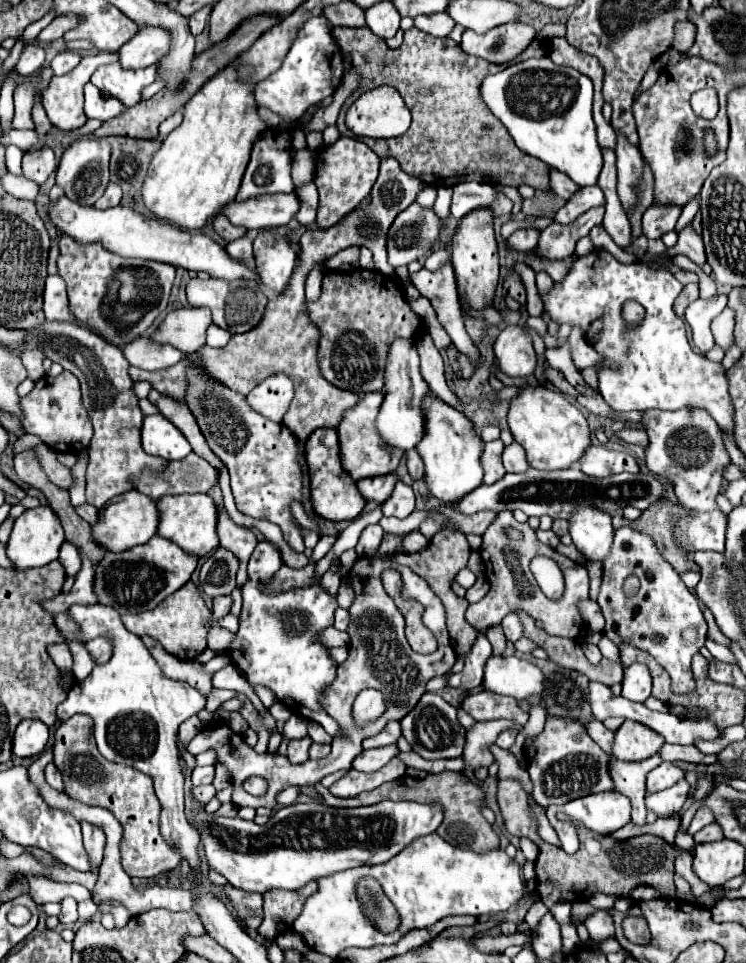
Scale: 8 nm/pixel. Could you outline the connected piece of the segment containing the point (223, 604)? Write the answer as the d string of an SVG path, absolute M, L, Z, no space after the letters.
M222 595L220 597L214 597L214 607L212 607L214 619L218 619L222 615L228 615L230 605L232 605L232 597L230 595L226 595L226 597L222 597Z

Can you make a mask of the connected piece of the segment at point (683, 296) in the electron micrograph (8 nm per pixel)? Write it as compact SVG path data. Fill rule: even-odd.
M688 283L688 285L684 285L682 293L678 295L678 299L676 299L676 303L674 303L676 315L678 315L678 317L684 317L686 307L688 307L692 301L696 301L696 299L698 299L698 283Z

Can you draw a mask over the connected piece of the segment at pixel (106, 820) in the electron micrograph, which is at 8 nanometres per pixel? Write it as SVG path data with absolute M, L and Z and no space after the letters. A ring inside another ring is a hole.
M48 747L46 751L42 751L42 755L38 755L38 759L28 767L30 771L30 779L32 783L40 789L42 797L46 799L46 803L50 807L56 807L56 809L62 809L62 811L68 811L68 813L74 813L76 819L84 819L84 821L90 821L94 825L100 825L106 833L106 851L104 851L104 861L98 869L98 881L96 881L96 887L94 887L94 893L92 893L92 901L94 903L106 903L106 901L118 901L122 903L130 915L138 915L142 911L148 911L148 909L156 909L156 907L162 907L162 909L168 909L168 911L190 911L192 909L192 893L188 889L182 889L182 887L146 887L146 889L136 889L132 885L132 879L130 875L122 869L122 863L120 863L120 841L122 841L122 825L114 819L114 815L106 809L100 809L100 807L86 807L82 805L80 801L74 801L72 797L68 797L66 793L60 793L56 789L52 789L46 779L44 779L44 767L52 761L52 747Z

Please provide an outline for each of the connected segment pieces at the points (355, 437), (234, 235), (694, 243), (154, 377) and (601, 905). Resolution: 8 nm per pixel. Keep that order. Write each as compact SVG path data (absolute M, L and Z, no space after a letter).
M366 393L358 405L354 405L352 409L348 409L342 417L342 421L338 423L336 431L338 431L338 441L340 441L340 461L346 469L346 473L350 473L350 477L354 481L360 481L364 477L378 477L378 475L386 475L386 473L394 473L402 453L386 447L378 441L376 447L376 429L374 429L374 419L380 411L384 395L382 393Z
M218 215L218 217L214 217L212 219L212 225L214 225L214 231L226 241L226 243L230 243L230 241L236 241L238 237L242 237L244 233L246 233L246 229L244 227L234 227L224 215Z
M686 227L684 231L680 231L678 243L672 248L668 248L665 258L673 258L682 254L688 259L692 259L696 265L704 265L706 263L706 253L704 253L704 245L702 245L702 237L696 235L696 231L692 227Z
M184 359L178 365L170 367L170 369L144 371L144 369L138 369L138 367L130 367L128 373L130 373L132 381L148 381L160 393L170 395L170 397L174 397L178 401L184 399L184 389L186 389L186 381L184 381L186 365L184 365Z
M596 893L587 902L596 909L610 909L614 906L616 899L615 895Z

